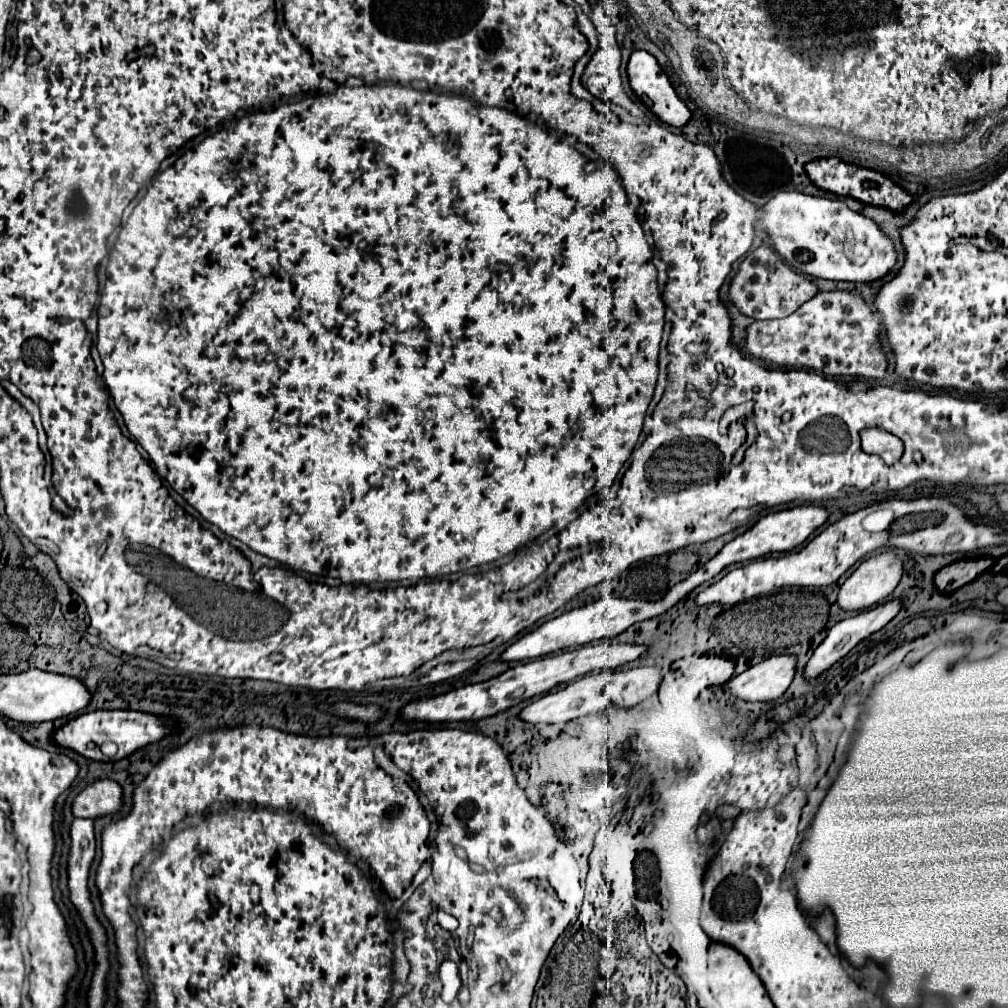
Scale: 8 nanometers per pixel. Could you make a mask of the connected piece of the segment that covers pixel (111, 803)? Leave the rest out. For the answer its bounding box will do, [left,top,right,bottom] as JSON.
[71,779,121,817]

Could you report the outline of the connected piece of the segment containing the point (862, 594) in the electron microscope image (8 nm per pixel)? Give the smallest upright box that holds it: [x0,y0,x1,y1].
[839,551,903,611]

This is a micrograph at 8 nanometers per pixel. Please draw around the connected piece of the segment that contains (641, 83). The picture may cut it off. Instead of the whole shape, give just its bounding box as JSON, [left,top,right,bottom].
[627,51,691,127]

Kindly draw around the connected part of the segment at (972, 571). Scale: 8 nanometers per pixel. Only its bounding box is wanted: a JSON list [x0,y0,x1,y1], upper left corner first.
[935,557,995,593]

